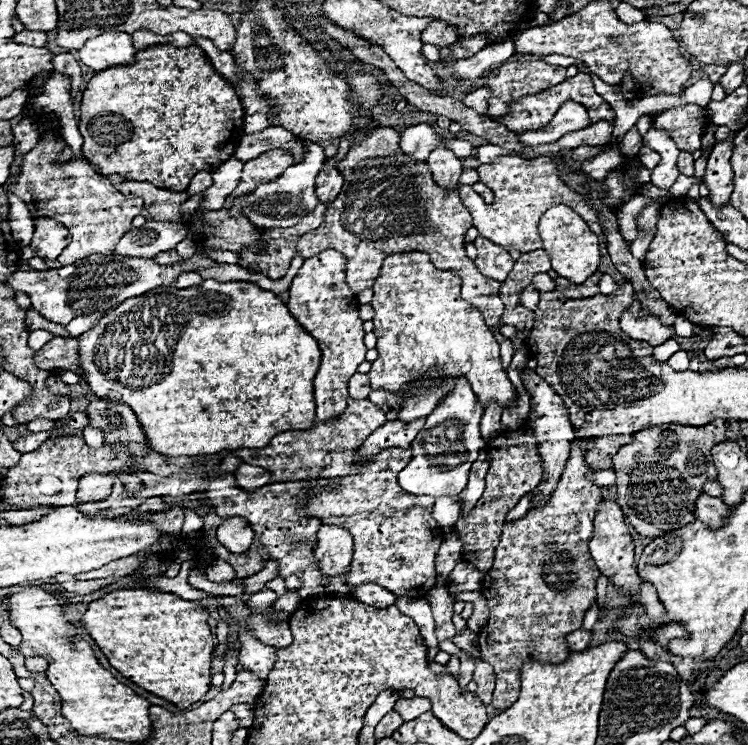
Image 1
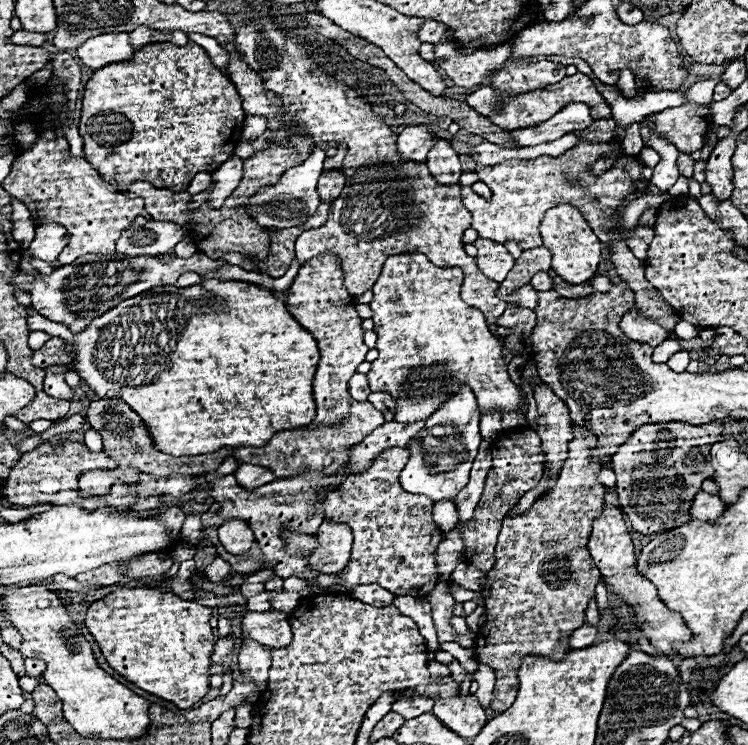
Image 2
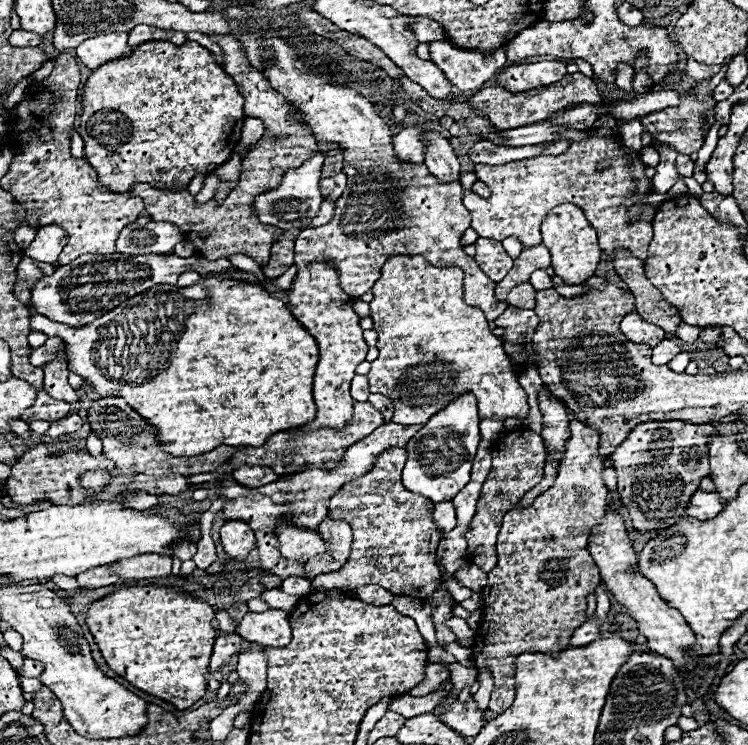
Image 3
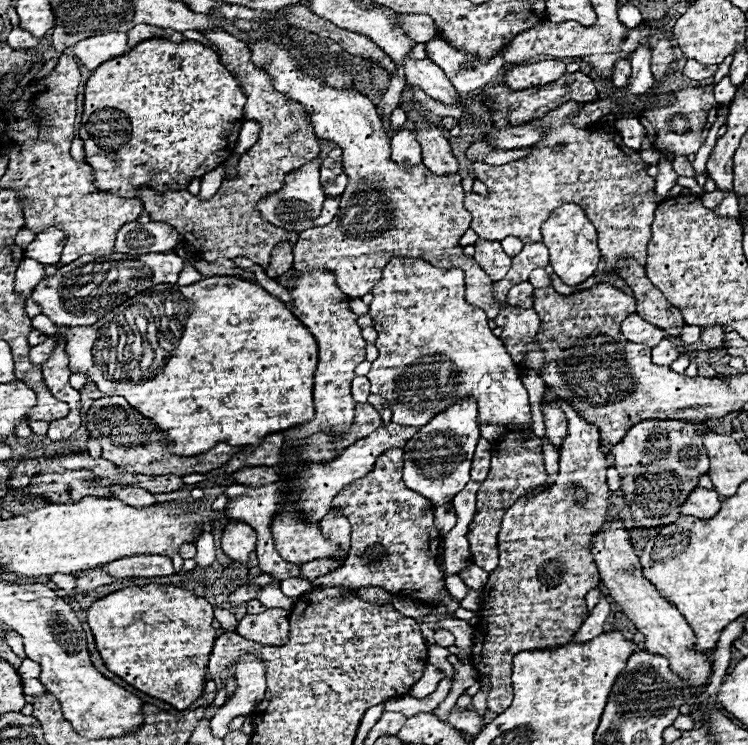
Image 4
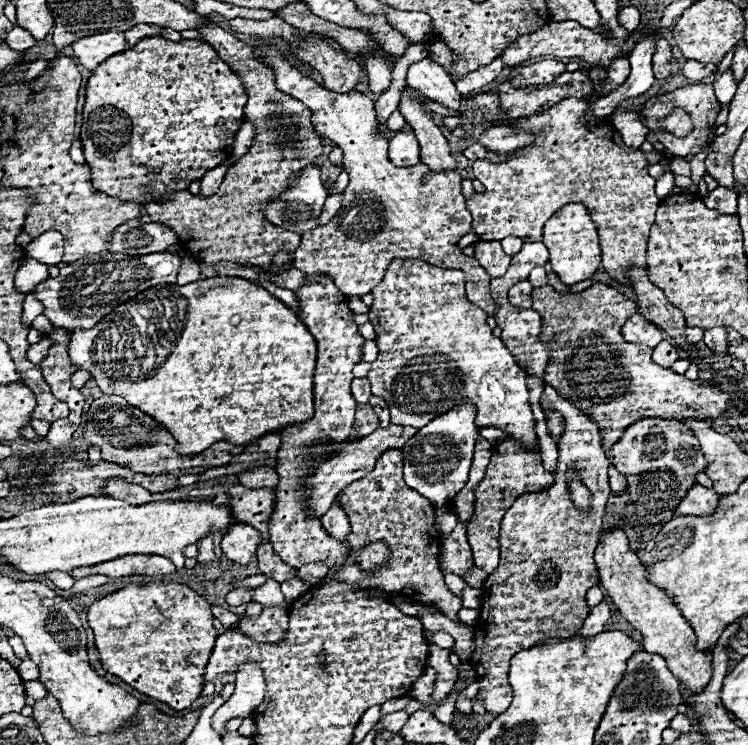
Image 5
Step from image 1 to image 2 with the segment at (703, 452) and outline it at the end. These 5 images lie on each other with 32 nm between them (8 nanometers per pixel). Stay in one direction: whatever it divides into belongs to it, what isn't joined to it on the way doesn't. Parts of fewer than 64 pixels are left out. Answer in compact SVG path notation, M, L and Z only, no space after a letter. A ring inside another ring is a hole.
M722 420L692 426L692 424L648 424L638 428L628 444L620 446L612 456L616 472L616 492L624 514L638 534L654 536L670 528L678 528L692 520L690 508L700 492L704 480L714 478L710 464L710 448L714 442L724 440ZM648 464L648 466L644 466ZM666 520L666 522L656 522Z

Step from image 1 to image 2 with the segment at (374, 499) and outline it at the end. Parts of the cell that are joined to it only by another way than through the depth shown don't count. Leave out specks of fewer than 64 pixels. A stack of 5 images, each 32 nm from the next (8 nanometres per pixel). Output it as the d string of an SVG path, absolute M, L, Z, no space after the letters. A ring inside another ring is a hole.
M352 400L350 402L350 414L340 424L318 426L316 430L278 432L276 436L272 436L272 440L264 448L234 450L234 458L238 462L244 462L244 464L270 468L272 474L276 476L276 480L304 476L308 472L322 472L326 476L332 476L332 474L338 474L346 468L348 458L350 458L350 450L356 444L360 444L366 438L366 434L370 434L372 430L376 430L384 422L386 422L384 414L380 410L376 410L368 400L364 400L364 402ZM388 448L372 460L358 476L348 476L342 484L326 492L320 500L324 520L348 524L354 534L352 558L338 582L350 590L360 584L380 584L396 596L428 596L436 582L436 550L442 532L432 520L434 500L420 494L408 494L400 488L398 474L406 466L410 452L406 448ZM436 540L436 542L434 542Z

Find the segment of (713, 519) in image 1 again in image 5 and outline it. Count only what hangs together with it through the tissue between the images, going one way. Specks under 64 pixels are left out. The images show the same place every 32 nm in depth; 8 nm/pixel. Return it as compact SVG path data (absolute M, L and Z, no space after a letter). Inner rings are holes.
M696 484L694 488L688 490L686 498L678 504L676 512L678 514L692 514L692 516L708 516L716 510L718 506L718 494L712 488L704 488Z

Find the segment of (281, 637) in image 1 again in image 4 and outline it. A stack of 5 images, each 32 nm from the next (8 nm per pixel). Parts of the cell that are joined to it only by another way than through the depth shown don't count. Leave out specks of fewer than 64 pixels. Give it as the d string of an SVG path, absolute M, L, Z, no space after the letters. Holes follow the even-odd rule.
M268 608L262 614L246 614L238 622L236 632L260 644L282 646L288 642L288 612L282 608Z

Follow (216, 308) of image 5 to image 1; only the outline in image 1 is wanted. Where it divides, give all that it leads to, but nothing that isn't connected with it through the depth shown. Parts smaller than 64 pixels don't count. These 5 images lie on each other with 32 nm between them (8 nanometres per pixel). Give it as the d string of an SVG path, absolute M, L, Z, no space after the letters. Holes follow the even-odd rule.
M204 280L200 286L192 288L158 288L158 292L146 292L144 296L136 296L132 300L122 302L114 312L104 316L88 331L78 336L80 340L80 358L84 368L84 380L92 388L92 392L108 402L122 402L132 408L138 416L138 422L146 434L148 446L160 454L178 458L178 456L204 456L218 454L222 450L238 450L238 448L266 448L270 440L286 430L310 430L314 426L314 376L320 364L320 348L314 336L304 330L288 312L286 304L268 290L252 282L216 282ZM32 308L26 312L26 324L28 324L30 330L48 330L48 332L52 332L52 334L56 334L56 336L68 338L64 326L52 322L52 320L48 320L48 318L42 318L42 316L36 314L36 310L32 310Z

